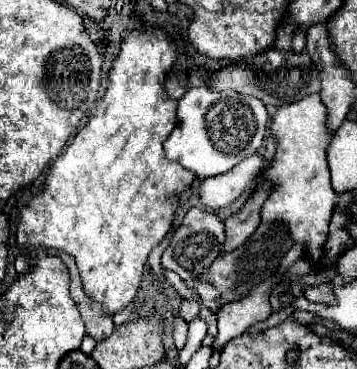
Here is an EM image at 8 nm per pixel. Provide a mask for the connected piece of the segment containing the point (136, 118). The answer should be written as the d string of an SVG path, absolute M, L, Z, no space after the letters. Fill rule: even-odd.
M162 30L130 32L120 46L120 54L110 70L108 88L88 122L78 130L66 152L52 164L44 188L22 208L18 224L18 244L34 256L36 248L60 248L76 258L84 290L104 306L108 314L128 306L136 296L146 258L166 236L176 210L174 194L194 180L192 172L168 162L162 150L164 140L176 124L178 102L170 100L162 82L176 60L176 48Z

